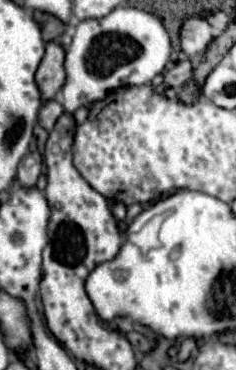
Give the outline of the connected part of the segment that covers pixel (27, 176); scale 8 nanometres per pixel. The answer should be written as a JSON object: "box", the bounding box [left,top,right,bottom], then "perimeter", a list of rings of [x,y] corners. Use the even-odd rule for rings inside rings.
{"box":[17,153,41,189],"perimeter":[[[29,153],[19,167],[19,175],[17,175],[17,183],[23,189],[31,189],[35,187],[37,179],[41,175],[41,155],[39,153]]]}

